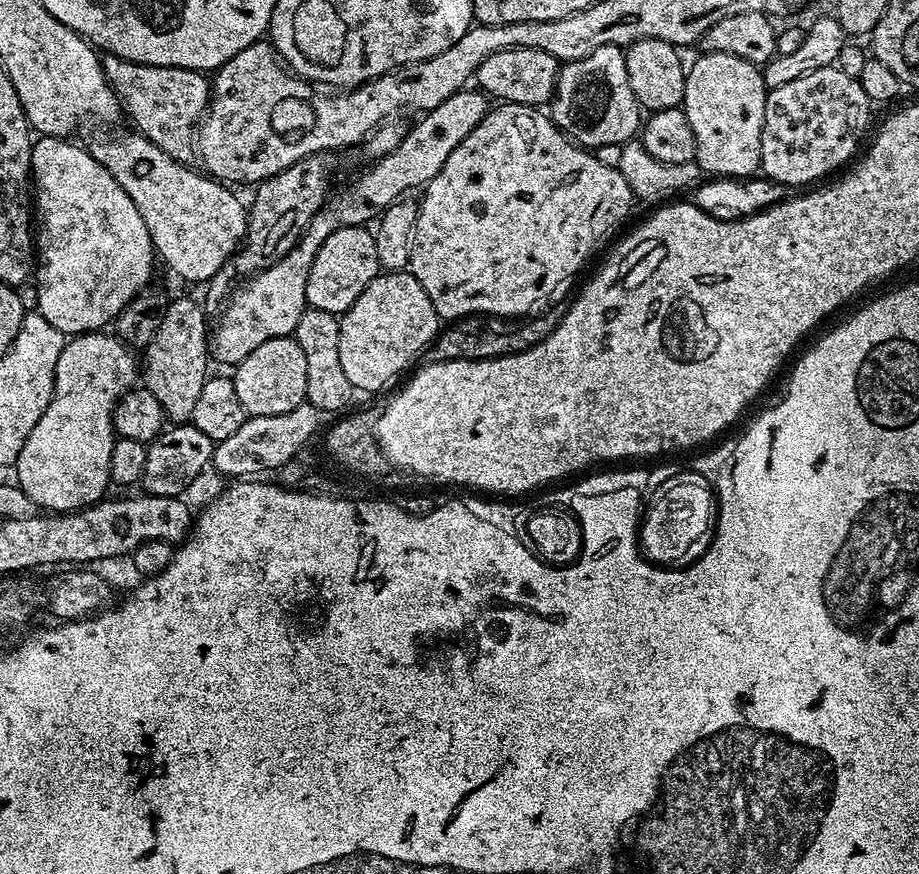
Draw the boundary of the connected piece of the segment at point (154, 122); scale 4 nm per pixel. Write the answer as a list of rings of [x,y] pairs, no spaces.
[[[105,55],[102,60],[102,70],[108,79],[108,87],[116,92],[123,111],[133,120],[135,131],[145,136],[154,146],[158,146],[170,158],[180,163],[191,163],[196,156],[194,133],[208,107],[210,99],[210,80],[203,71],[194,68],[167,68],[166,66],[150,66],[123,60],[117,56]]]

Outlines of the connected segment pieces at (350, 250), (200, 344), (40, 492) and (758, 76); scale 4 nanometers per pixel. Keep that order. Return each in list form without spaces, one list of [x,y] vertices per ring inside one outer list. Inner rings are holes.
[[[367,227],[339,228],[322,242],[318,254],[314,254],[314,262],[310,266],[310,274],[306,282],[306,298],[308,304],[318,310],[326,310],[343,314],[354,306],[358,294],[382,269],[378,262],[378,250],[376,249],[375,235]]]
[[[188,296],[181,300],[173,299],[164,309],[164,317],[154,338],[142,352],[143,387],[158,398],[165,417],[172,422],[191,421],[198,394],[202,394],[202,386],[210,375],[210,324],[204,319],[206,313],[199,299],[191,300]]]
[[[40,136],[32,145],[32,175],[34,181],[34,216],[38,221],[38,227],[34,232],[34,244],[38,249],[38,263],[34,268],[34,281],[36,280],[36,304],[35,311],[42,314],[42,318],[46,318],[46,322],[50,322],[50,326],[54,326],[59,332],[64,333],[65,337],[71,338],[65,343],[62,354],[58,358],[58,366],[54,374],[54,390],[49,404],[56,404],[56,408],[52,408],[52,412],[44,412],[42,418],[38,418],[38,426],[34,426],[34,430],[30,430],[30,438],[26,438],[26,446],[22,446],[22,454],[18,454],[14,465],[15,483],[20,485],[21,490],[26,494],[26,498],[30,498],[36,504],[37,509],[47,510],[52,514],[60,514],[65,510],[87,508],[88,505],[97,503],[105,499],[107,488],[110,488],[108,475],[110,474],[110,454],[112,453],[112,443],[118,438],[114,432],[108,436],[108,432],[92,432],[92,436],[88,436],[88,424],[108,424],[112,419],[116,403],[120,400],[125,392],[133,387],[134,381],[138,376],[138,360],[134,357],[133,349],[127,344],[123,344],[121,340],[114,334],[108,336],[104,332],[96,332],[103,324],[111,325],[115,321],[116,315],[124,309],[124,305],[131,302],[139,292],[144,291],[149,287],[152,276],[152,263],[157,263],[158,257],[152,247],[152,239],[146,230],[146,222],[142,222],[142,214],[138,214],[138,206],[134,206],[134,202],[130,202],[130,194],[126,194],[126,190],[122,190],[122,186],[118,186],[118,182],[114,182],[114,178],[89,154],[87,147],[79,148],[76,144],[71,144],[73,141],[68,138],[59,136]],[[76,420],[80,420],[80,428],[72,428],[72,424],[76,424]],[[76,488],[80,492],[84,492],[76,500]]]
[[[704,52],[700,54],[693,64],[689,63],[684,78],[684,102],[683,110],[690,122],[690,130],[694,130],[694,142],[696,143],[695,163],[699,164],[709,177],[712,178],[752,178],[761,171],[760,155],[762,154],[762,126],[766,114],[766,98],[769,89],[764,87],[764,74],[757,65],[752,64],[746,58],[738,58],[738,54],[722,54],[721,52]]]

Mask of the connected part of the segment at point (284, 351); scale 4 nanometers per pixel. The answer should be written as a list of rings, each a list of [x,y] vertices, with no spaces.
[[[292,336],[262,342],[258,350],[251,352],[241,364],[235,365],[234,372],[238,398],[248,416],[286,414],[305,403],[306,358],[302,354],[302,346],[298,346]]]

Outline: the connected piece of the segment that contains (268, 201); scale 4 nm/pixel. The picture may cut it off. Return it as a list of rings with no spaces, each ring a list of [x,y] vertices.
[[[317,152],[315,156],[302,158],[294,162],[294,166],[260,183],[253,191],[256,193],[252,196],[252,204],[250,200],[247,205],[248,231],[244,234],[242,246],[237,247],[231,259],[218,270],[218,274],[207,281],[212,285],[212,296],[227,297],[230,289],[237,283],[236,275],[247,278],[267,268],[270,263],[268,252],[283,254],[292,249],[294,241],[308,227],[316,211],[326,203],[328,183],[332,180],[332,167],[335,166],[336,159],[331,152]]]

